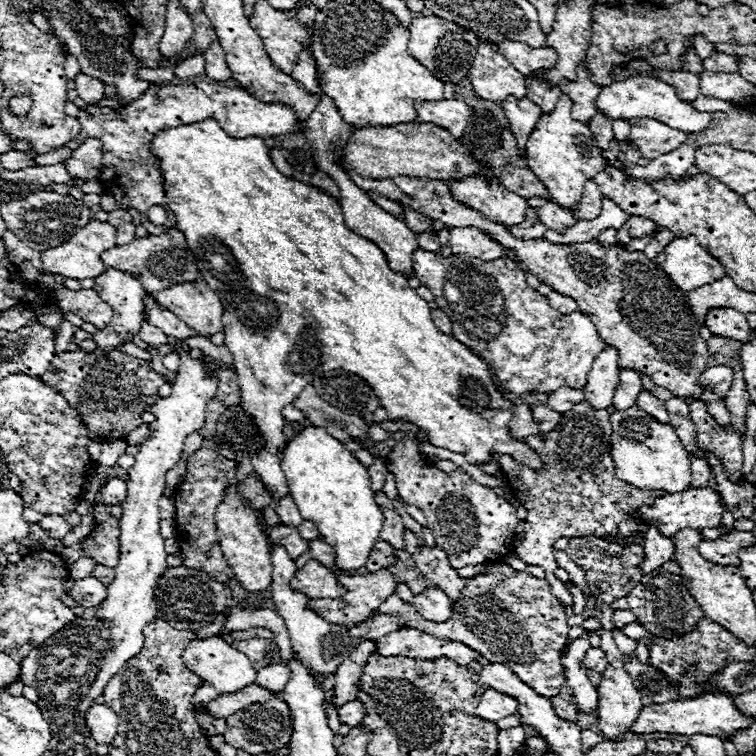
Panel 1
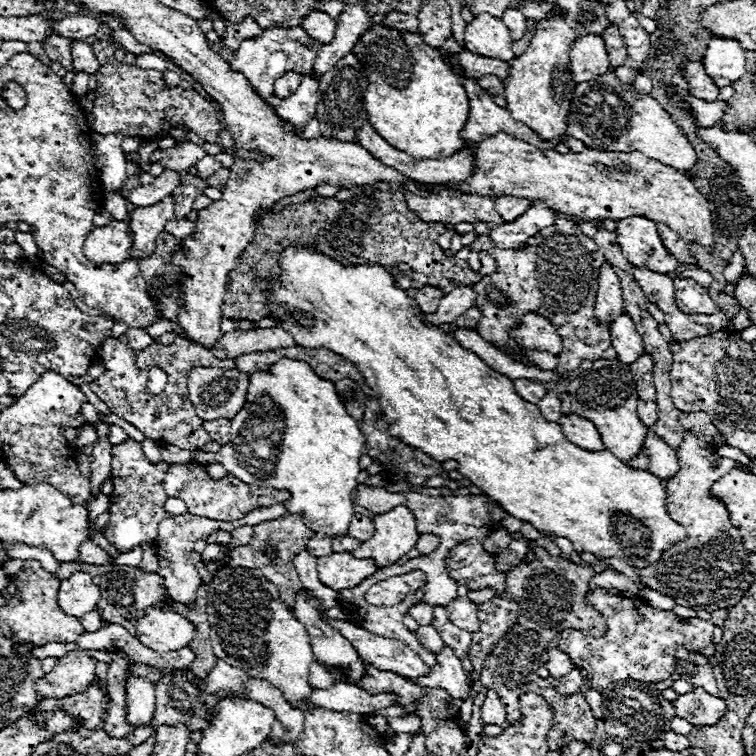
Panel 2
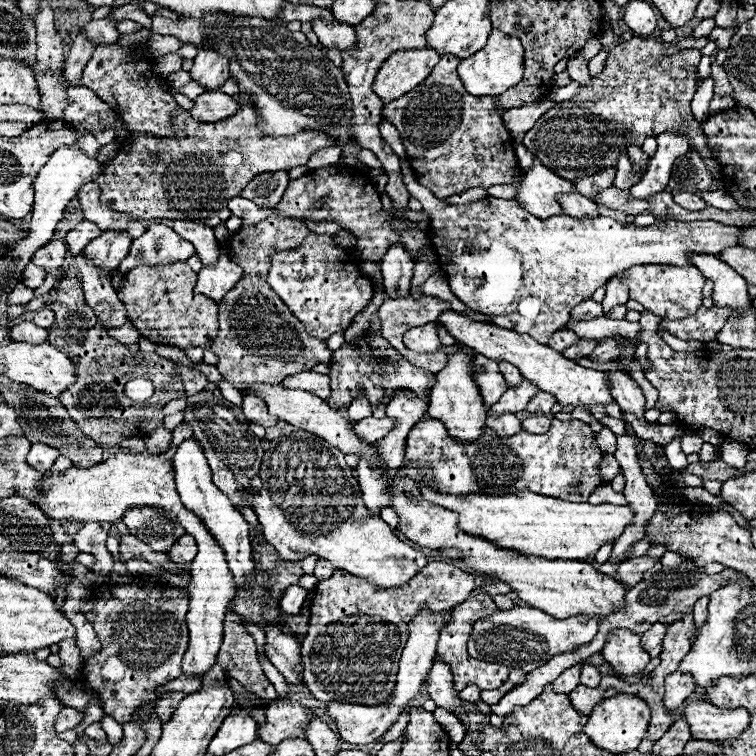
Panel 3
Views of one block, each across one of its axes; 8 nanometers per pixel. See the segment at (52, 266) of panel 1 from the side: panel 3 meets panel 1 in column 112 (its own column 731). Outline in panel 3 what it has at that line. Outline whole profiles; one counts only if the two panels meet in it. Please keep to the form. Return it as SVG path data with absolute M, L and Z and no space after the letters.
M407 160L401 162L401 172L408 192L422 202L424 210L430 212L428 238L440 261L446 263L446 250L467 248L465 254L457 255L456 269L467 278L480 278L480 286L478 286L480 292L473 293L473 297L467 299L466 304L472 310L488 314L488 316L506 316L514 324L516 332L530 334L540 344L548 344L554 332L564 330L572 308L578 306L582 300L590 298L614 274L624 272L626 268L632 268L632 266L642 266L642 264L690 266L686 258L688 252L720 254L724 248L736 246L736 236L740 234L740 228L716 224L710 220L706 222L658 220L656 224L644 226L644 228L622 226L622 222L616 222L608 216L600 216L596 220L584 220L584 222L578 222L570 216L554 216L544 222L532 216L528 210L524 210L516 200L502 200L494 196L484 196L467 205L451 206L443 200L438 200L428 188L416 182L414 172Z

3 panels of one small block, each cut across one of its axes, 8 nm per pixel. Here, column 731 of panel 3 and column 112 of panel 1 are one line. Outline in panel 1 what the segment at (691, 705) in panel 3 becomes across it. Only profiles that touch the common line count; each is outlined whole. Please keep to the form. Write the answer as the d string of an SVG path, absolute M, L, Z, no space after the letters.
M92 704L92 708L86 712L86 724L98 744L110 744L116 736L118 716L104 704Z

